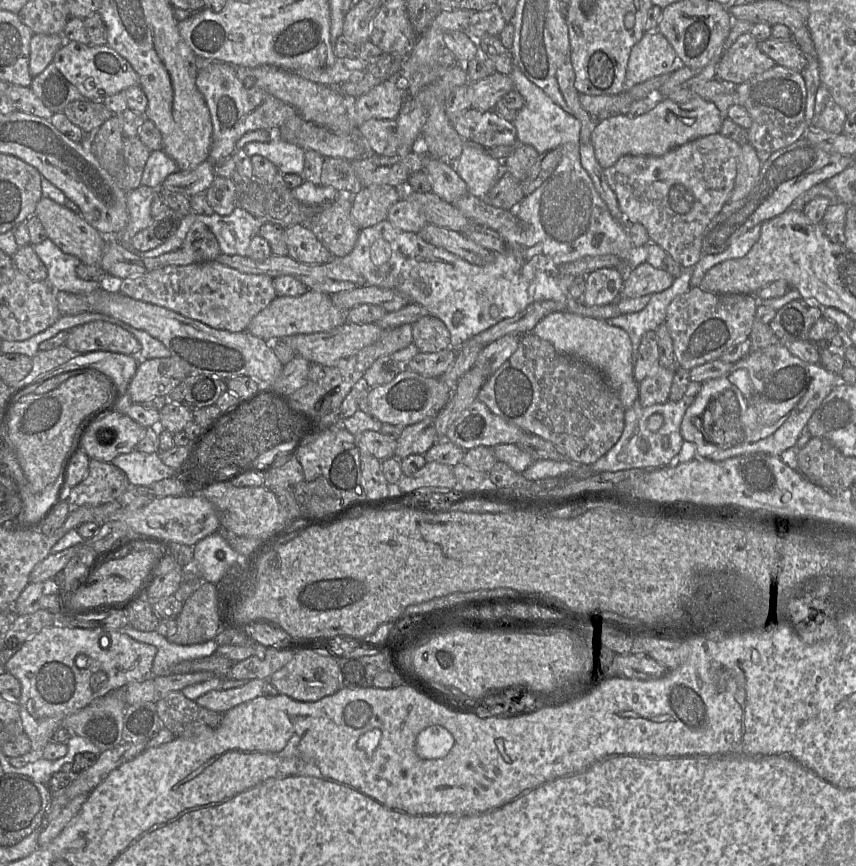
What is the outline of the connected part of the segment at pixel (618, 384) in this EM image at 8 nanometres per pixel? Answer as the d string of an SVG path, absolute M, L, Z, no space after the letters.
M566 310L555 311L541 319L533 328L539 338L550 342L567 356L581 360L596 368L617 393L623 407L632 407L638 398L638 383L633 375L633 350L628 333L606 320L581 316Z

